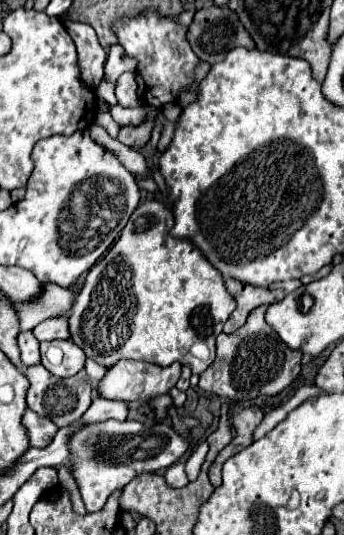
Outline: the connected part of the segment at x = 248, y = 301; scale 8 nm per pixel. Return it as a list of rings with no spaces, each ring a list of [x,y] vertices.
[[[229,278],[225,284],[227,284],[227,292],[237,302],[237,308],[233,310],[231,318],[225,322],[225,328],[223,328],[225,334],[231,334],[237,328],[241,328],[253,308],[257,308],[261,304],[267,304],[269,306],[273,302],[279,302],[285,296],[283,290],[269,290],[269,288],[249,286],[249,284],[241,284],[241,282],[233,280],[233,278]]]

